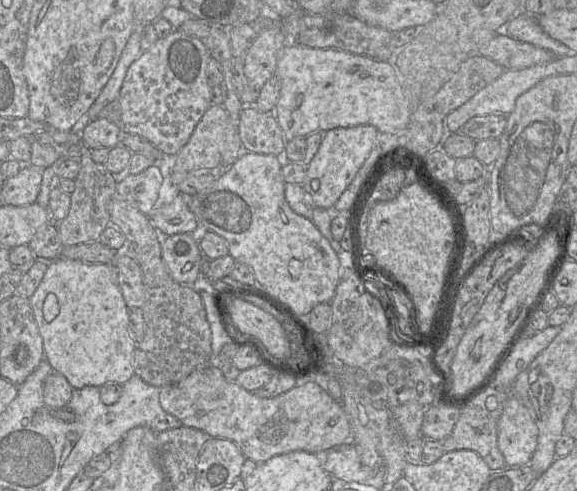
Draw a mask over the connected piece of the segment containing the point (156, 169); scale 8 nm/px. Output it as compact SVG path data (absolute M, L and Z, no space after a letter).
M155 163L139 174L125 172L115 176L117 177L116 192L142 213L150 215L156 207L164 181L159 164Z

